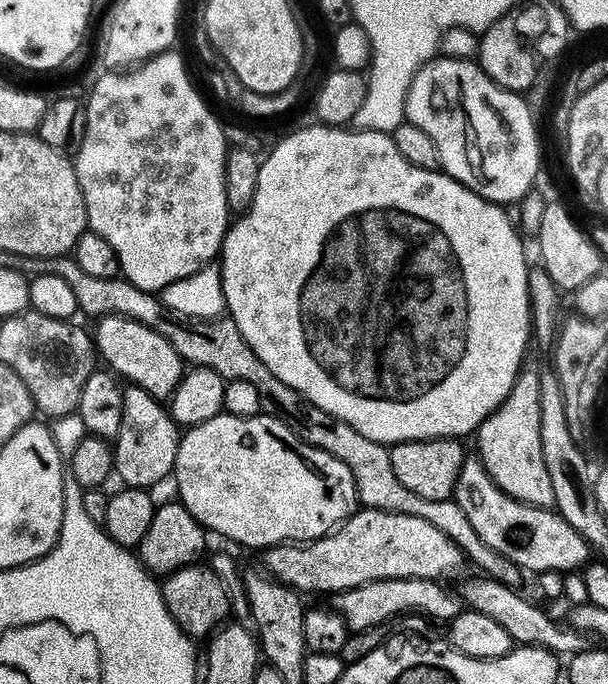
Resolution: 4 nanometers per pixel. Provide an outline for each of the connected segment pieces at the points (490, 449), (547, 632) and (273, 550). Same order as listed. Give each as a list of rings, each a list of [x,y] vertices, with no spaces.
[[[525,363],[516,375],[510,394],[502,401],[474,433],[475,451],[484,463],[490,478],[510,499],[534,507],[549,508],[554,505],[554,489],[543,458],[542,439],[539,433],[541,387],[539,376],[541,365]]]
[[[475,574],[469,580],[459,581],[458,595],[471,611],[478,614],[486,614],[486,618],[494,618],[506,634],[510,634],[513,645],[523,646],[525,644],[535,644],[537,648],[545,648],[555,652],[564,658],[577,656],[580,652],[585,652],[590,646],[590,637],[586,632],[580,632],[567,622],[559,624],[556,620],[551,620],[542,609],[536,604],[531,604],[522,593],[513,585],[503,584],[490,575]]]
[[[361,507],[343,524],[317,540],[285,542],[263,549],[263,571],[301,594],[335,594],[375,580],[417,576],[420,580],[459,577],[466,565],[464,551],[426,518]]]

